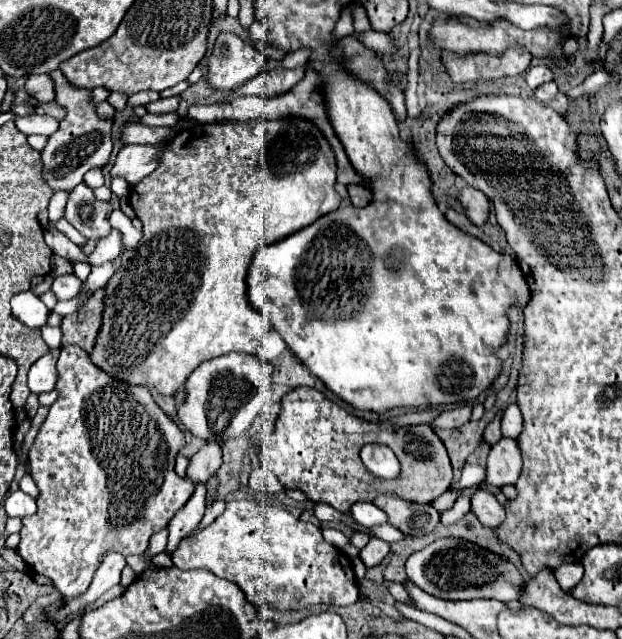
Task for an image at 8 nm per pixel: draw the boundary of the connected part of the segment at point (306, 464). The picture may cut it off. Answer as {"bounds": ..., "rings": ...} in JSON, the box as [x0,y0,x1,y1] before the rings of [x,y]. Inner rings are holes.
{"bounds":[255,387,453,513],"rings":[[[295,387],[293,391],[289,391],[283,397],[281,415],[275,423],[275,431],[271,435],[267,435],[267,439],[255,447],[259,449],[261,465],[267,467],[269,471],[273,471],[285,489],[299,489],[307,495],[309,501],[327,503],[341,513],[349,513],[353,503],[373,501],[375,495],[381,491],[389,491],[389,493],[393,493],[401,499],[413,501],[413,503],[431,503],[441,493],[445,493],[453,481],[453,469],[451,469],[447,449],[429,425],[393,427],[389,421],[367,421],[367,419],[347,413],[343,407],[325,399],[323,393],[319,393],[311,387]],[[367,443],[381,443],[381,445],[387,445],[393,449],[393,453],[397,455],[397,459],[401,463],[401,475],[397,479],[383,481],[365,469],[365,465],[359,459],[359,451]]]}

